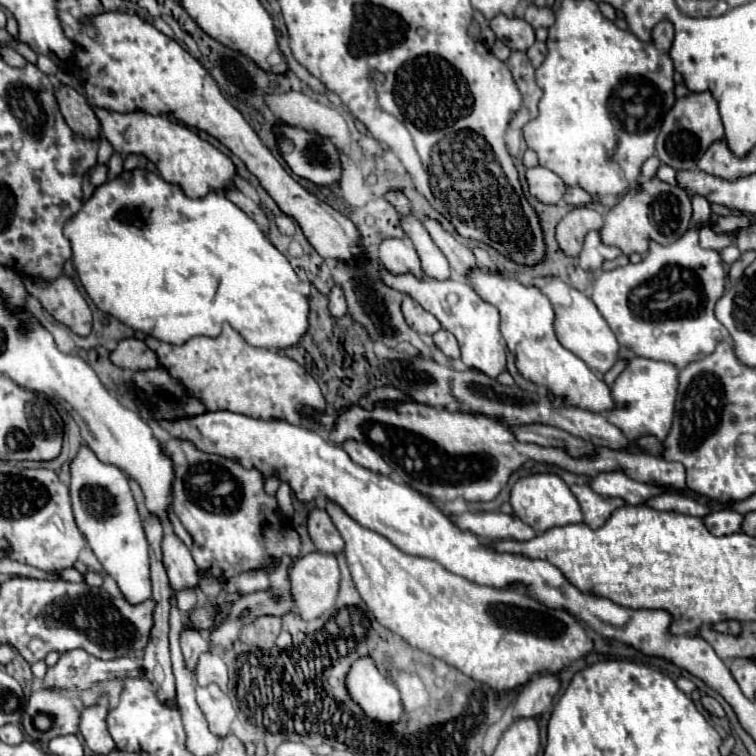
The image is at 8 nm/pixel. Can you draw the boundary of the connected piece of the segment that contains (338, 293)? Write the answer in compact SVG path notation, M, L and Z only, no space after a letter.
M334 286L334 288L330 290L330 296L328 296L328 298L330 298L330 304L328 304L330 314L336 316L336 318L344 316L344 314L346 314L346 296L344 296L342 288L340 288L340 286Z

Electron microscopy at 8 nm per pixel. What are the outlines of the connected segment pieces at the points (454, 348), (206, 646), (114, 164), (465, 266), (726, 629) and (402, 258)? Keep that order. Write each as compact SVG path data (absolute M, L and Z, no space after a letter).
M438 330L436 334L434 334L434 344L448 356L448 358L452 358L452 360L458 360L460 358L460 348L458 348L458 342L456 342L456 338L448 332L448 330Z
M182 630L180 634L180 646L182 646L182 654L184 654L184 662L186 668L192 672L192 678L196 678L196 664L198 664L198 656L202 652L210 652L210 642L194 630Z
M114 153L107 163L107 168L109 179L119 176L124 170L123 158L118 153Z
M422 216L422 224L424 224L424 228L428 230L428 234L430 234L430 238L434 240L434 244L436 244L436 246L442 250L442 254L448 258L448 262L450 262L450 266L456 270L456 274L458 274L460 278L464 278L464 274L466 274L472 266L476 266L476 258L474 258L472 250L470 250L468 246L464 246L462 242L456 242L456 238L454 238L450 232L446 232L444 226L442 226L438 220L434 220L434 218L430 218L430 216Z
M728 620L728 622L718 622L718 624L714 626L714 630L724 632L724 634L732 634L732 636L738 636L738 634L742 632L742 626L740 626L740 622L736 622L736 620Z
M386 238L378 246L378 258L386 266L386 270L394 274L410 272L414 276L422 276L418 254L414 252L414 246L408 240L400 238Z

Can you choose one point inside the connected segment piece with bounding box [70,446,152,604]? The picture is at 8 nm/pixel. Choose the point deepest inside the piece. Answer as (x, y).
(105, 510)

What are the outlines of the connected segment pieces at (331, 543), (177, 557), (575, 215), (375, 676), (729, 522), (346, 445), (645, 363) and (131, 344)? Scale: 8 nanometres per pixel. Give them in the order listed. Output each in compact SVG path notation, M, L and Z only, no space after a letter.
M314 508L310 512L308 532L310 532L310 538L312 538L314 546L318 548L318 552L322 552L322 554L342 554L344 552L344 540L326 510Z
M166 528L164 540L162 540L162 552L164 552L164 566L168 572L168 580L174 592L192 588L198 588L200 580L200 568L192 560L190 550L184 546L184 542L170 530Z
M588 206L574 208L556 226L558 246L564 250L564 254L574 254L580 248L580 242L576 240L584 240L588 230L602 230L602 226L600 212Z
M360 656L350 666L346 674L346 692L374 722L396 724L402 716L400 690L378 670L370 656Z
M722 508L716 512L710 512L702 518L704 526L714 534L714 536L726 536L726 534L734 534L740 532L740 524L742 524L742 514L738 514L732 508Z
M347 440L343 443L343 449L362 468L368 468L372 472L390 476L392 468L390 464L386 464L386 460L382 460L382 456L378 456L378 452L374 452L368 444L362 444L355 440Z
M634 356L628 360L622 374L616 378L610 388L614 408L606 412L606 418L622 430L622 434L634 442L642 436L654 436L664 440L674 416L674 396L678 388L678 370L668 362L658 362L642 356Z
M124 338L124 340L120 340L116 350L110 354L110 360L116 366L132 370L132 372L158 368L156 354L144 344L144 340L138 340L138 338Z

